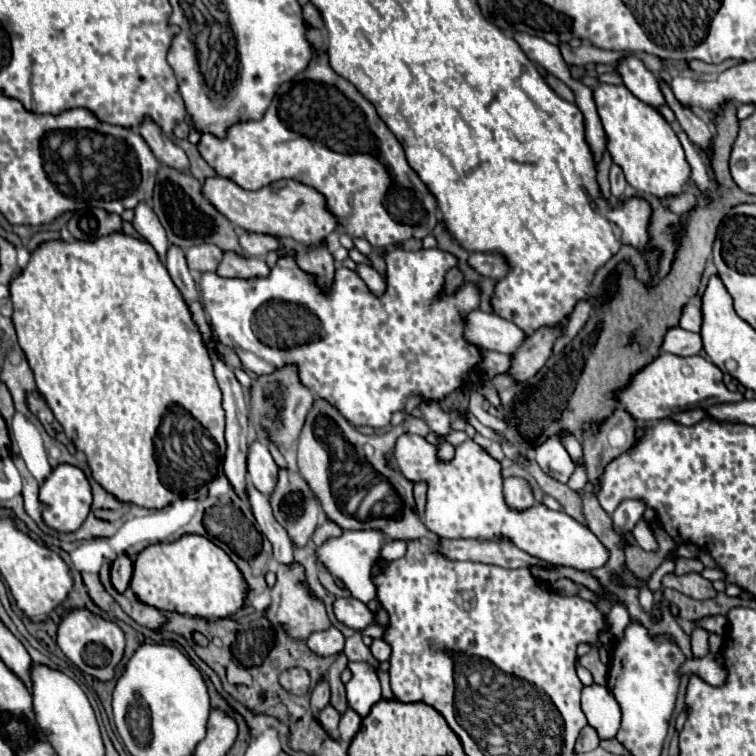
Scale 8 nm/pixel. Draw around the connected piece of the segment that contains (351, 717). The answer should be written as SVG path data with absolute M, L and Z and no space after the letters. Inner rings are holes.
M347 708L345 714L341 716L341 722L339 722L341 740L343 742L349 742L355 736L355 732L359 730L359 724L361 724L361 716L353 708Z

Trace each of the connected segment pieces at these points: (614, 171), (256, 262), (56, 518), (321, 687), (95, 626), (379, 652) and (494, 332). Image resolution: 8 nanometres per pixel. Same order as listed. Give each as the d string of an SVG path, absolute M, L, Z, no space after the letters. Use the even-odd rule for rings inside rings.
M617 164L611 166L611 172L609 172L609 180L611 180L611 194L615 200L619 200L623 194L625 194L625 186L627 186L627 180L621 172L621 168Z
M223 252L223 260L217 268L219 276L225 278L253 278L253 276L267 276L269 266L263 258L255 256L239 256L237 252Z
M59 464L57 468L53 468L53 472L41 484L39 502L41 502L43 520L47 522L47 526L51 526L59 532L73 532L83 524L83 520L87 518L87 514L91 510L89 480L81 468L77 468L73 464Z
M321 678L321 680L317 682L317 686L313 688L313 692L311 692L311 706L317 708L317 710L325 708L325 706L329 704L329 696L331 696L329 682L327 682L325 678Z
M71 608L59 622L57 644L63 650L63 654L85 674L91 674L99 680L109 680L115 674L115 666L123 658L125 636L123 630L117 626L117 622L95 616L87 608Z
M373 639L370 649L380 663L390 658L391 648L383 639Z
M475 310L467 316L465 338L483 350L503 354L515 352L515 348L519 348L519 344L527 340L527 336L523 336L523 330L511 324L509 320L481 310Z

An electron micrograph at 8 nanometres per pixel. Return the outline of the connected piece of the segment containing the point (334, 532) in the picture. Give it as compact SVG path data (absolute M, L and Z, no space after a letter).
M325 520L323 524L319 524L317 526L317 530L315 530L315 534L313 534L313 544L315 546L321 546L321 544L325 544L329 538L335 538L335 536L341 536L343 534L343 530L333 522L333 520Z

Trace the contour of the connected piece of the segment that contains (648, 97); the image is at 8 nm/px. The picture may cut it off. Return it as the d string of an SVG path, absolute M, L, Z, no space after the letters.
M627 56L623 64L615 64L619 76L623 78L623 84L645 104L651 104L655 108L665 104L665 98L659 90L659 80L645 68L645 64L637 56Z

